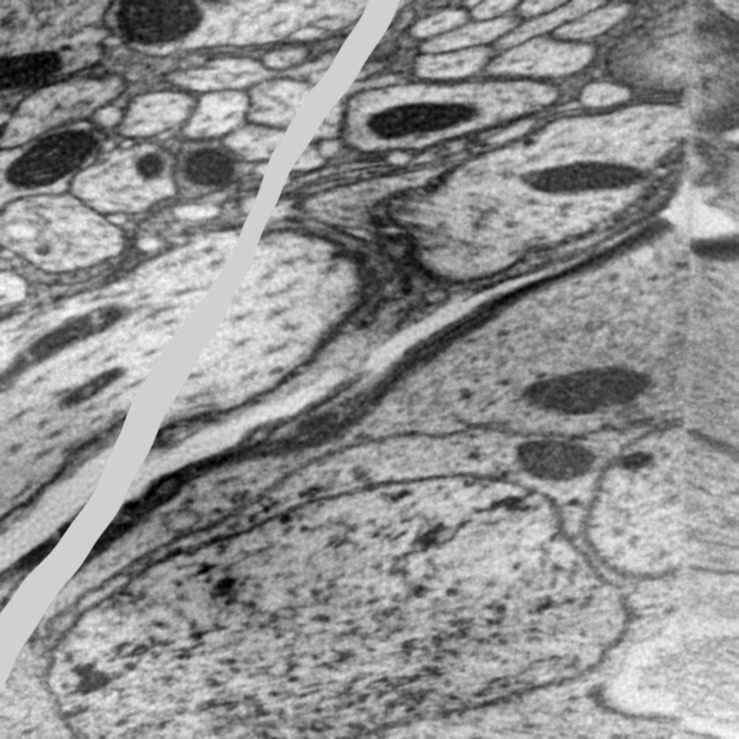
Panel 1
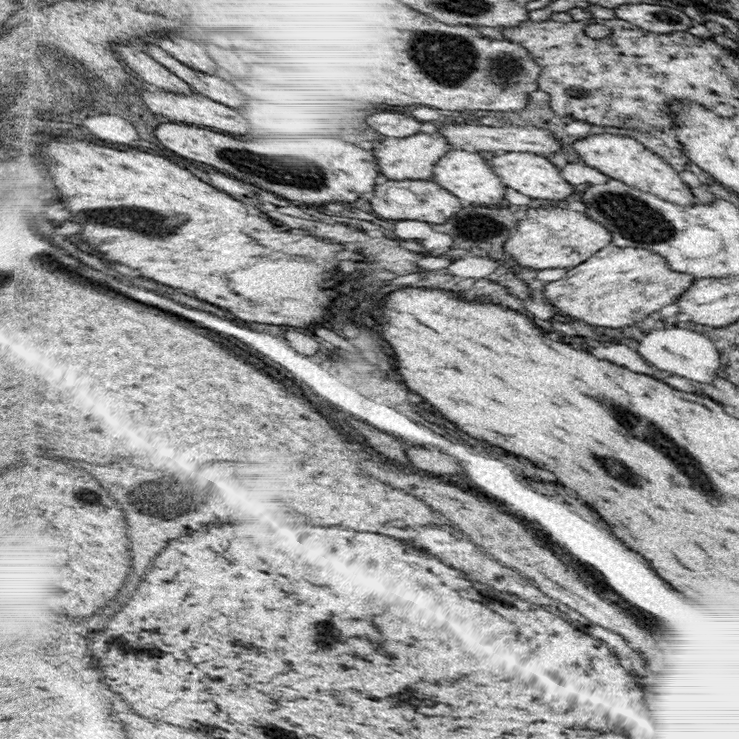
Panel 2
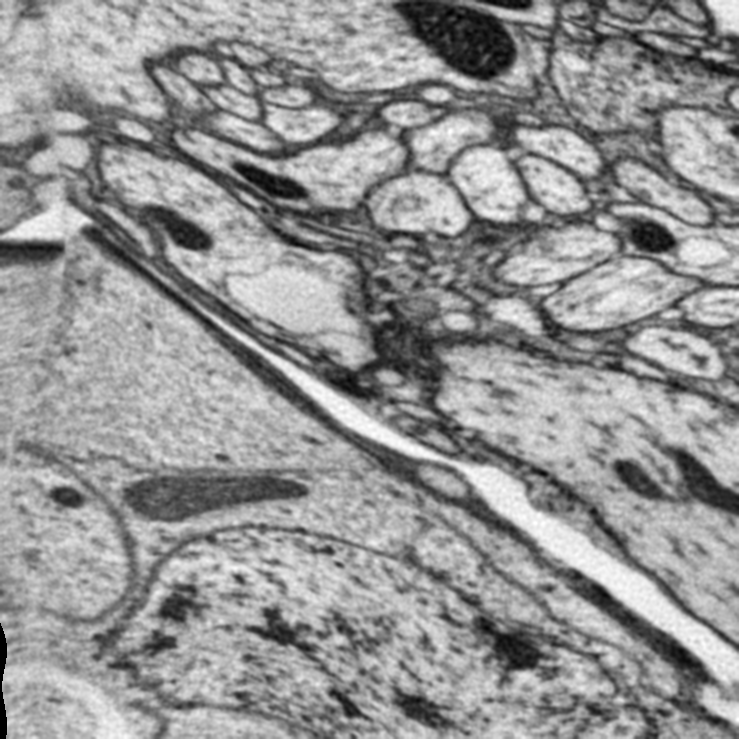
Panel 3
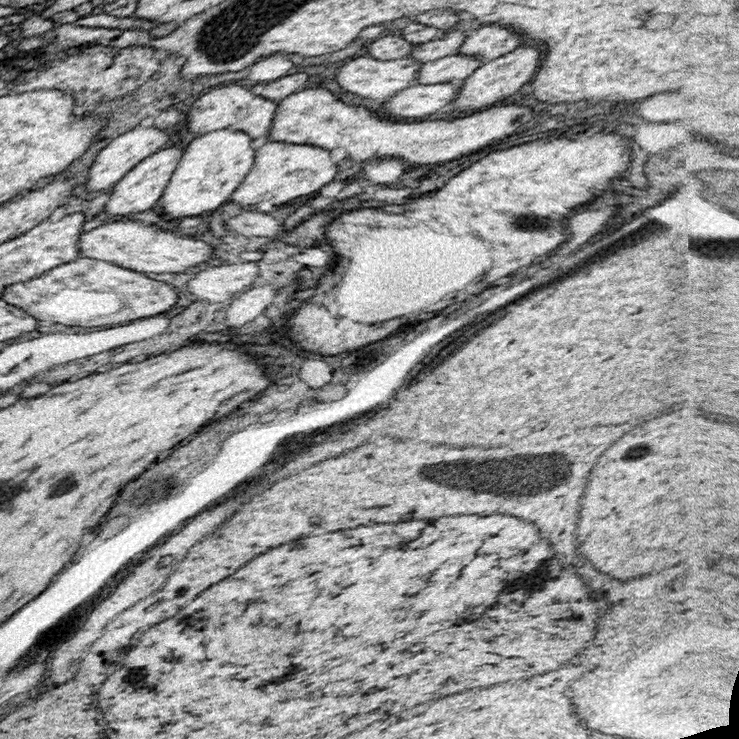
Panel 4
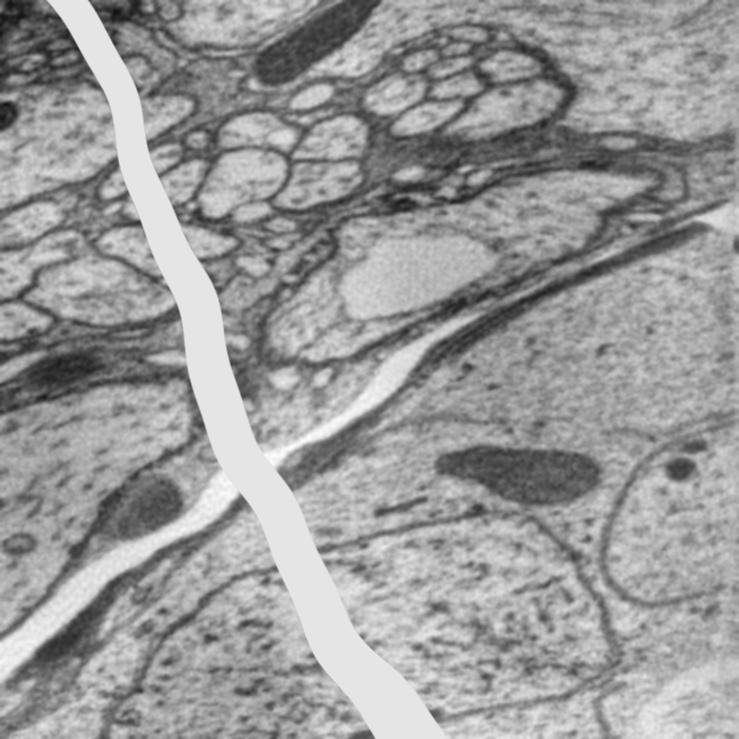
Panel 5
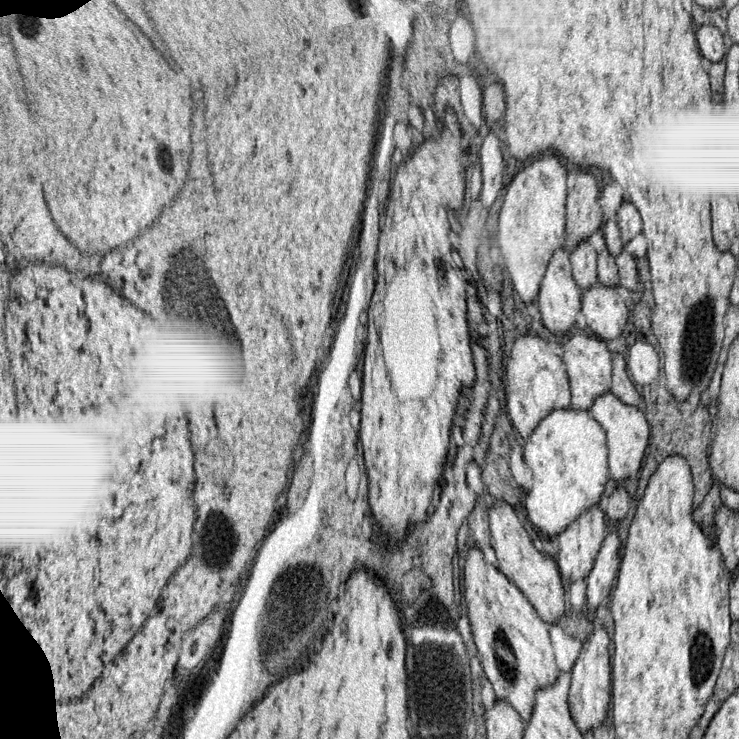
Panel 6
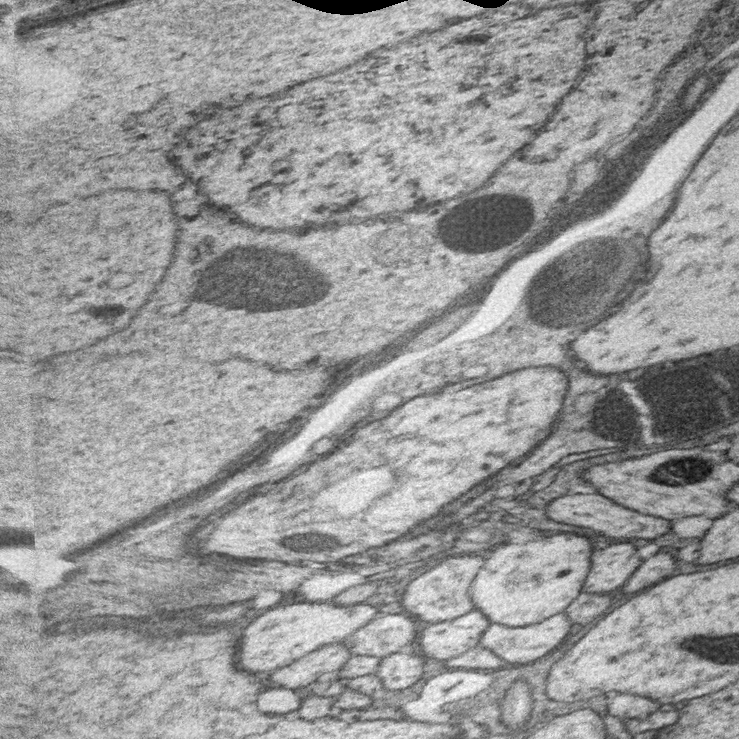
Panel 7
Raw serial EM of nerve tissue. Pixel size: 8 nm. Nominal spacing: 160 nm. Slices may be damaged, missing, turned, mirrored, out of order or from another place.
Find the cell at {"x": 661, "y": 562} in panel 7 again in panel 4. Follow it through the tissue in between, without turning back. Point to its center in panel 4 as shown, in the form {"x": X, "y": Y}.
{"x": 127, "y": 150}

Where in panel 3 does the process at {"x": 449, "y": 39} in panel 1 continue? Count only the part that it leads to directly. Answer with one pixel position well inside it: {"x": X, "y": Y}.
{"x": 287, "y": 96}

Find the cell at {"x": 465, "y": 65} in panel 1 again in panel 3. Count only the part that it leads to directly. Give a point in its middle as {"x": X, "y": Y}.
{"x": 309, "y": 126}

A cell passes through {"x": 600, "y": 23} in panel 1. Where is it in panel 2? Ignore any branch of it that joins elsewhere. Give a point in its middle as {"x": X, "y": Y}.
{"x": 148, "y": 68}

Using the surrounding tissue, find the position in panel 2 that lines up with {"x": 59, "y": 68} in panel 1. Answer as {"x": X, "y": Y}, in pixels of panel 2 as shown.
{"x": 610, "y": 121}

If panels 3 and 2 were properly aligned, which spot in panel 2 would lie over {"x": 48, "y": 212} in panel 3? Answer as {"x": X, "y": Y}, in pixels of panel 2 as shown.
{"x": 1, "y": 233}

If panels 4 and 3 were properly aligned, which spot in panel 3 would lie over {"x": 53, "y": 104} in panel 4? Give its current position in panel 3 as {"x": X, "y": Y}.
{"x": 653, "y": 108}

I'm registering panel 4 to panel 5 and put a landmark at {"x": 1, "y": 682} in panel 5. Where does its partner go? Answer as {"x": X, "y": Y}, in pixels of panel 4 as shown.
{"x": 5, "y": 665}

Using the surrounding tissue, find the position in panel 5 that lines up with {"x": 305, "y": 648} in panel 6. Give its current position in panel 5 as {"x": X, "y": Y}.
{"x": 111, "y": 495}

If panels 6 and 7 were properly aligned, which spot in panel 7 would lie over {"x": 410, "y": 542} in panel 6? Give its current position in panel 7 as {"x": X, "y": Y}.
{"x": 538, "y": 415}

